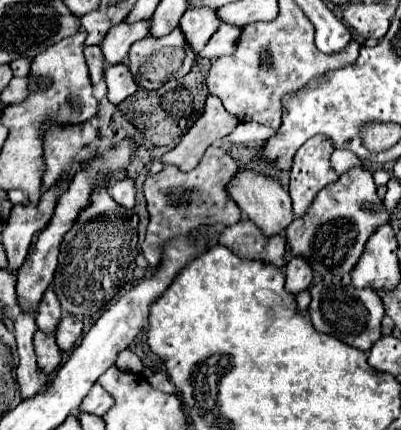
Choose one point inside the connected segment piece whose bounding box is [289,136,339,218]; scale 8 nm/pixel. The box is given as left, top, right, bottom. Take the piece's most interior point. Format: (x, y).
(311, 171)

